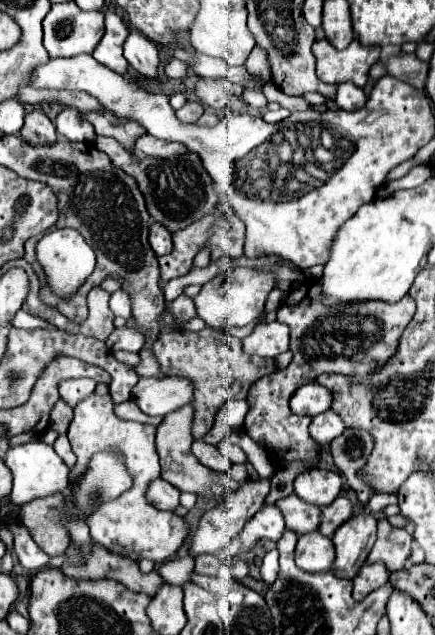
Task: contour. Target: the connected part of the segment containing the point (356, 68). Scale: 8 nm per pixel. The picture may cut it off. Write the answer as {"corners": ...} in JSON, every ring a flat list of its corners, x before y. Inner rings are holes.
{"corners":[[356,38,344,50,336,50,328,40,316,40,312,52,316,56,316,74,322,82,354,82,360,88,368,82,372,64,380,60,378,46,364,46]]}

